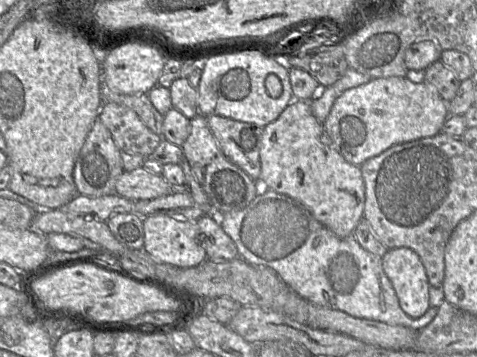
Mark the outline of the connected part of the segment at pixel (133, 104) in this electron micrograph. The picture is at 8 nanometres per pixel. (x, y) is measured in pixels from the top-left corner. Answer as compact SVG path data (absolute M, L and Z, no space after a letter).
M104 82L101 86L104 102L113 102L134 110L143 123L155 134L162 135L164 116L158 112L148 97L144 94L122 94L113 92Z

